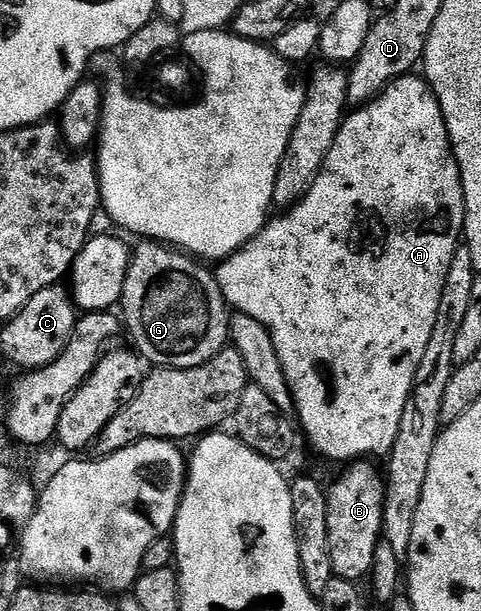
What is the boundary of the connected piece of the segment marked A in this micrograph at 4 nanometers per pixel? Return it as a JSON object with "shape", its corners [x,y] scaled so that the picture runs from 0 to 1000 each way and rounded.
{"shape":[[[867,119],[840,123],[836,129],[805,137],[784,160],[728,180],[688,237],[688,250],[680,250],[672,264],[667,283],[611,339],[578,352],[584,352],[578,358],[561,357],[551,373],[528,391],[514,394],[514,401],[449,432],[447,452],[462,484],[486,511],[530,519],[530,525],[559,537],[572,578],[580,578],[580,592],[588,597],[597,630],[609,645],[609,661],[617,664],[615,684],[626,686],[624,704],[630,712],[634,704],[647,730],[667,732],[669,741],[684,751],[715,755],[775,748],[767,745],[807,746],[821,728],[821,709],[830,709],[830,689],[838,684],[838,663],[846,663],[846,650],[863,624],[863,604],[871,604],[871,591],[879,591],[879,578],[888,573],[888,558],[896,558],[896,538],[904,538],[904,517],[913,507],[913,484],[921,481],[921,460],[929,460],[929,440],[960,396],[967,375],[958,278],[942,255],[929,198],[921,198],[921,178],[892,134]]]}

